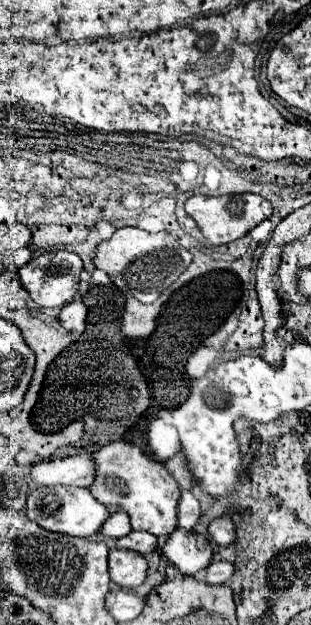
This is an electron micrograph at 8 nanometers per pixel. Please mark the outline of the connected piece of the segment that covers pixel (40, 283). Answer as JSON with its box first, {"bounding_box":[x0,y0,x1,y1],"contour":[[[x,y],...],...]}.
{"bounding_box":[19,251,83,307],"contour":[[[49,251],[19,269],[23,287],[31,293],[31,299],[41,307],[63,307],[75,299],[79,289],[79,275],[83,271],[83,261],[79,255],[69,251]]]}

